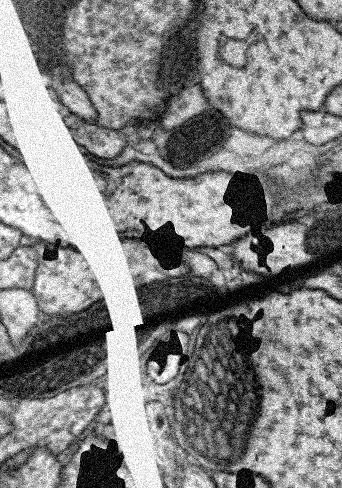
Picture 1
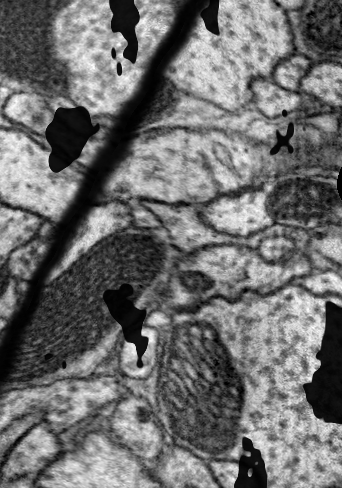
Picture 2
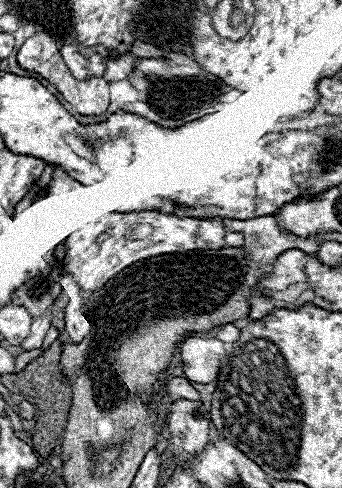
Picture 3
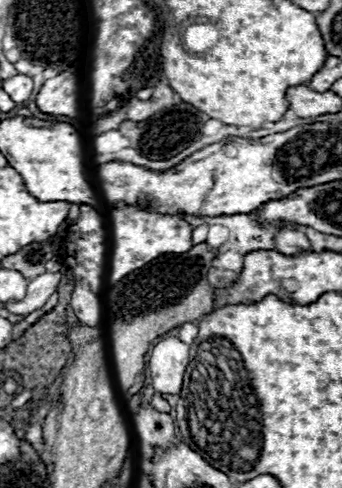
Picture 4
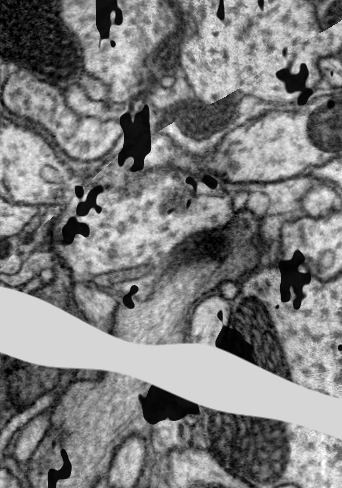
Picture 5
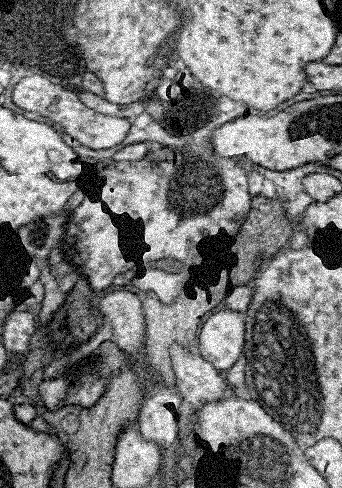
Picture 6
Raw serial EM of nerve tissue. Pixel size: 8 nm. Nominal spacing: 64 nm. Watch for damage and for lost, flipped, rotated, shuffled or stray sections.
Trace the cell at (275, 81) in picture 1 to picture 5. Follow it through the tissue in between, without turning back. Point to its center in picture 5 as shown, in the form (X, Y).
(242, 47)

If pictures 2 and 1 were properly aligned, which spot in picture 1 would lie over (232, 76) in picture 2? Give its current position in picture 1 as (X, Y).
(287, 110)

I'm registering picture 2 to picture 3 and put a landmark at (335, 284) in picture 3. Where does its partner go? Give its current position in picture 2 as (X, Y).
(271, 268)

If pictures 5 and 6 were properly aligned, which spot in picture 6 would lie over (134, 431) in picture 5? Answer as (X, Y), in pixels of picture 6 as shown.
(165, 393)

